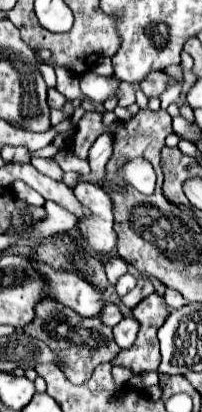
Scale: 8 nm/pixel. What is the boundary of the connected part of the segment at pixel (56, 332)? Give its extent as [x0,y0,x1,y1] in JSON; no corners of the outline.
[25,299,121,385]

